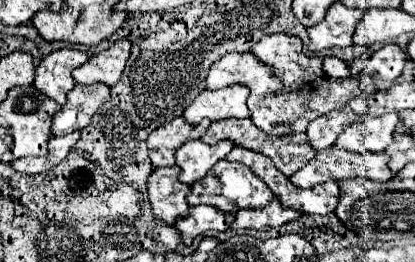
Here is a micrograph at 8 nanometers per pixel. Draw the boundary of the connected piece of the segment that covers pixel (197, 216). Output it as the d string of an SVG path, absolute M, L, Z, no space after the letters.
M195 206L189 208L189 214L185 218L177 218L175 228L181 234L181 240L185 246L191 246L195 236L207 232L207 230L219 230L225 232L231 222L233 214L221 214L219 210L213 210L213 206Z

